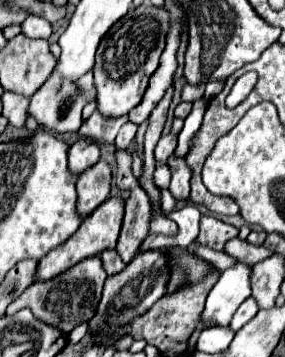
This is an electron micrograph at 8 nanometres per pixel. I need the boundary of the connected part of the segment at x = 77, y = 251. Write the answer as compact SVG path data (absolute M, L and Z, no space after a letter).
M121 195L117 197L111 197L107 199L105 203L101 203L91 215L87 215L83 219L83 225L73 233L71 239L67 239L65 243L61 243L59 247L55 247L53 251L49 251L41 261L39 261L39 267L37 267L37 281L43 281L43 279L49 279L49 277L55 277L59 273L63 273L63 269L69 269L73 267L75 263L87 259L87 257L93 257L93 255L99 255L103 249L115 249L115 243L117 243L117 237L119 237L119 231L121 231L121 221L123 221L123 207L125 207L125 199Z

